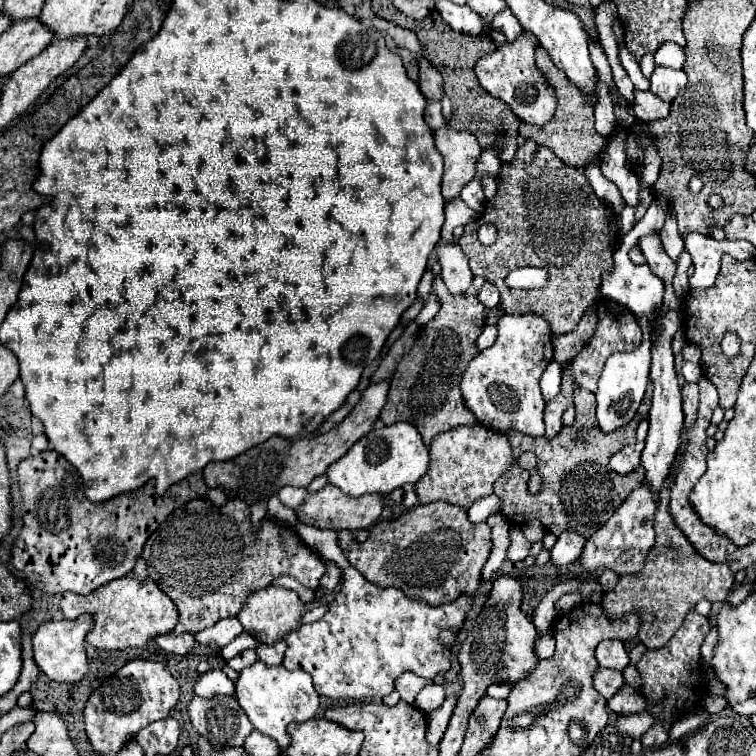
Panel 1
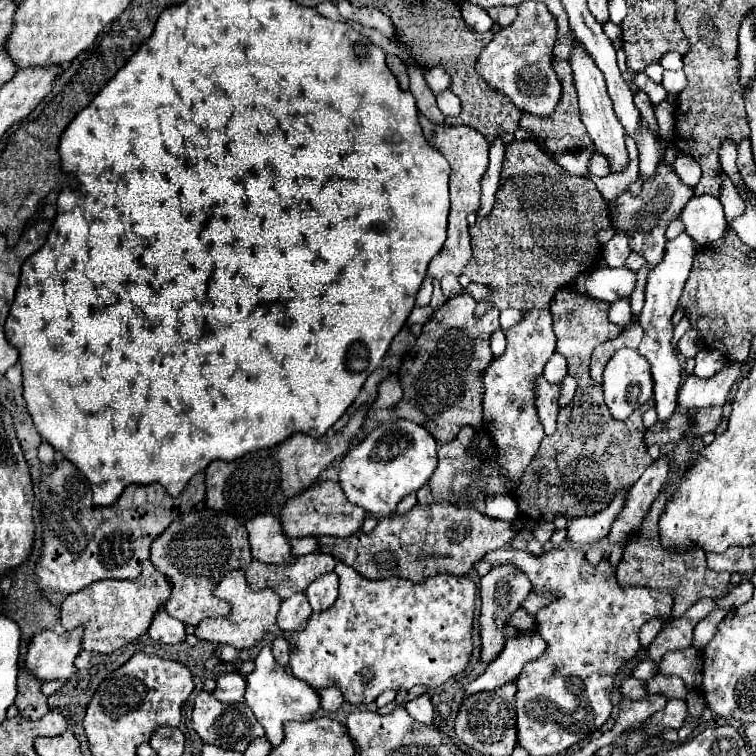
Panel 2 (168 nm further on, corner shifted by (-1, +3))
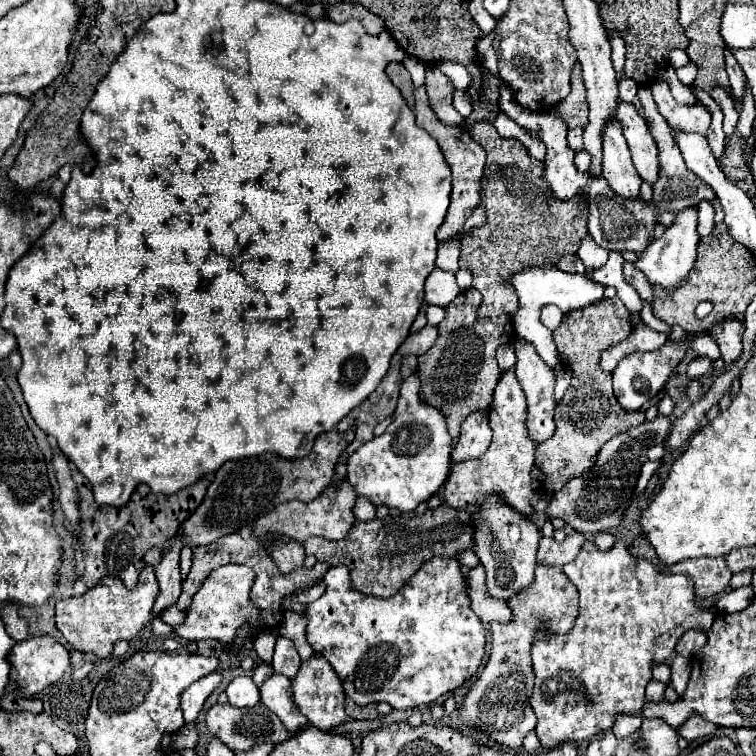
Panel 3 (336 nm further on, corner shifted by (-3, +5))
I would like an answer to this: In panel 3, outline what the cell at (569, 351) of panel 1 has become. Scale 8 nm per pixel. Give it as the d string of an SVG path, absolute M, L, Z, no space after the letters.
M619 297L603 299L597 305L587 305L585 309L575 309L573 313L565 313L561 325L553 331L553 341L557 343L557 351L573 371L571 385L563 395L561 403L557 403L555 425L557 431L551 439L537 445L535 465L543 473L541 487L547 495L557 493L567 481L573 477L581 477L587 469L593 469L593 461L597 461L597 453L605 445L605 441L627 433L631 427L637 427L645 421L645 411L625 411L613 397L611 375L603 373L599 367L601 349L617 345L631 333L629 311L621 303Z

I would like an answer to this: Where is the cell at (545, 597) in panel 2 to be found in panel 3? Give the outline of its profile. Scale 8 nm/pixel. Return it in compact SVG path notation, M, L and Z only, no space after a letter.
M537 565L531 587L517 593L507 603L515 617L509 625L491 625L493 647L491 647L489 661L483 673L479 675L479 679L465 695L459 707L459 719L467 727L473 727L483 735L487 735L491 741L515 751L523 745L525 735L535 729L535 721L537 721L529 705L529 697L533 691L533 669L531 669L533 631L543 621L549 621L549 627L555 633L569 631L577 617L579 593L577 593L577 587L565 577L561 567Z

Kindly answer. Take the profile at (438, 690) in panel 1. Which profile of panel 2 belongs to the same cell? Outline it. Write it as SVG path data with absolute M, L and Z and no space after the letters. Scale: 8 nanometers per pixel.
M419 695L417 699L409 701L409 703L405 705L405 709L407 709L407 713L409 713L415 721L419 721L419 723L423 723L423 725L431 725L431 723L433 723L435 711L433 711L431 699L429 699L427 695Z

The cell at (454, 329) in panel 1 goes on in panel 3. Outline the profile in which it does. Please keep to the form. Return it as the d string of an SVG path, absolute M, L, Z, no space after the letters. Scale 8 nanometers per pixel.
M467 289L459 293L447 305L447 315L437 327L439 337L435 345L427 353L419 355L419 365L417 365L417 375L421 379L419 397L423 403L443 413L447 431L453 439L459 437L463 421L473 411L489 409L493 387L497 385L501 375L501 369L495 359L495 349L499 345L511 343L511 339L515 337L509 315L497 315L477 321L475 311L479 303L481 303L481 293L477 289Z

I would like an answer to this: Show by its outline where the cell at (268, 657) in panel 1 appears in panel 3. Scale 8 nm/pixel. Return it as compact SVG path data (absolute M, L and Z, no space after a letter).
M279 637L277 643L275 643L275 655L273 655L273 669L275 673L281 673L281 675L287 675L287 677L293 677L299 669L299 655L295 651L295 645L285 639L285 637Z

